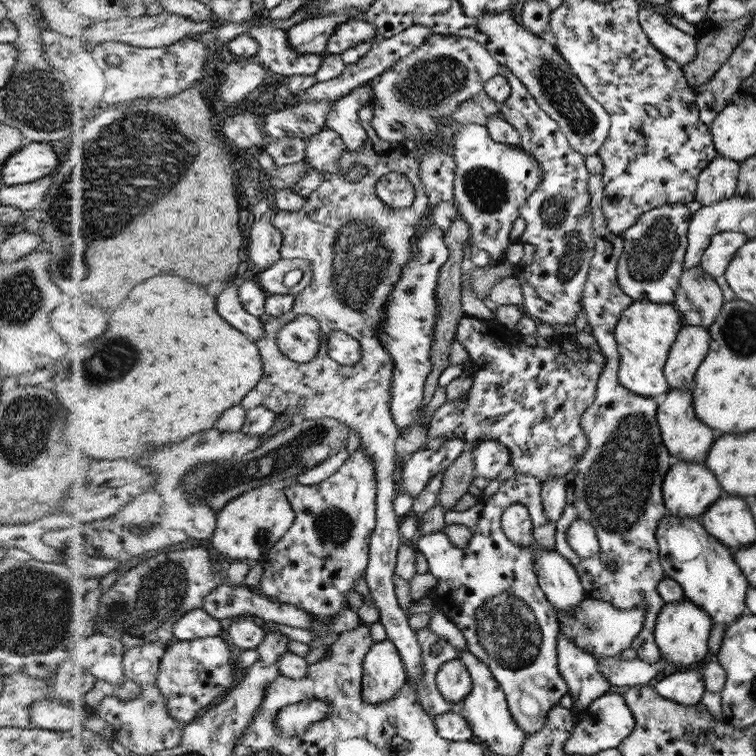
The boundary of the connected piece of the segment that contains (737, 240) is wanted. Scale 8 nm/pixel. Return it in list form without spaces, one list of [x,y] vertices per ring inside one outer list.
[[[740,232],[716,234],[712,237],[711,245],[703,255],[701,265],[714,279],[725,276],[728,265],[731,265],[735,255],[747,245],[750,239],[746,234]]]

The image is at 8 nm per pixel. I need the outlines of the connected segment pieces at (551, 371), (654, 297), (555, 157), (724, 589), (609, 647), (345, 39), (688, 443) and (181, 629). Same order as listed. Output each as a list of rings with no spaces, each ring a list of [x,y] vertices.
[[[460,318],[455,340],[468,352],[474,381],[465,401],[446,401],[432,416],[427,428],[427,438],[461,438],[470,445],[474,441],[497,440],[513,454],[512,466],[516,473],[532,475],[541,482],[548,477],[562,477],[575,468],[576,461],[587,449],[587,434],[580,428],[580,419],[596,396],[600,373],[607,368],[607,360],[599,349],[587,348],[562,336],[548,340],[550,347],[528,346],[523,336],[505,327],[503,336],[495,334],[478,318]]]
[[[662,205],[642,214],[636,225],[621,235],[624,251],[620,255],[618,279],[624,294],[636,301],[672,304],[682,280],[684,255],[688,250],[688,230],[694,213],[687,205]]]
[[[506,67],[500,68],[500,73],[507,78],[511,85],[511,96],[506,102],[497,103],[498,116],[509,122],[521,136],[518,145],[522,150],[539,159],[543,167],[543,181],[522,206],[522,217],[526,221],[526,229],[518,242],[524,250],[524,257],[516,264],[514,277],[523,289],[524,313],[532,319],[545,322],[548,325],[576,326],[580,322],[580,314],[584,314],[583,292],[584,283],[587,282],[589,270],[591,270],[592,258],[595,257],[595,239],[592,238],[592,218],[588,216],[591,194],[589,193],[590,172],[584,163],[585,157],[571,146],[566,132],[559,123],[545,112],[534,100],[534,96],[523,85],[523,82]]]
[[[665,514],[658,526],[659,558],[666,576],[683,588],[686,599],[704,609],[715,622],[728,626],[747,610],[747,592],[751,587],[735,561],[728,545],[713,537],[700,518],[680,518]]]
[[[585,598],[577,604],[573,615],[565,615],[558,610],[556,611],[560,622],[560,633],[596,659],[602,658],[603,655],[620,656],[623,650],[631,647],[643,629],[647,606],[643,602],[630,610],[622,610],[612,606],[612,603],[609,602]]]
[[[352,19],[338,26],[328,37],[327,50],[330,54],[342,55],[356,45],[376,38],[376,27],[364,19]]]
[[[692,389],[668,390],[666,400],[658,408],[658,423],[662,431],[663,442],[674,460],[704,463],[704,458],[707,458],[707,454],[714,444],[715,430],[697,417],[693,406]]]
[[[204,607],[188,613],[175,626],[177,640],[182,641],[216,637],[222,632],[224,632],[222,620],[214,618]]]

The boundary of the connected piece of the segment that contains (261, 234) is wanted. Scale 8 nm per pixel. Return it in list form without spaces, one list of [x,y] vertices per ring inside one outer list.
[[[270,216],[256,219],[251,228],[250,259],[256,264],[256,273],[274,267],[282,260],[284,234],[271,224]]]

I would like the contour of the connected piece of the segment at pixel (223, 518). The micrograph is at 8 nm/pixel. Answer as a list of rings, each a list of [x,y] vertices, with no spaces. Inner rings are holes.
[[[295,476],[288,480],[274,480],[272,484],[264,484],[232,500],[219,514],[219,525],[211,538],[214,548],[229,561],[262,561],[296,522],[296,509],[285,492],[285,488],[295,485],[298,485]]]

